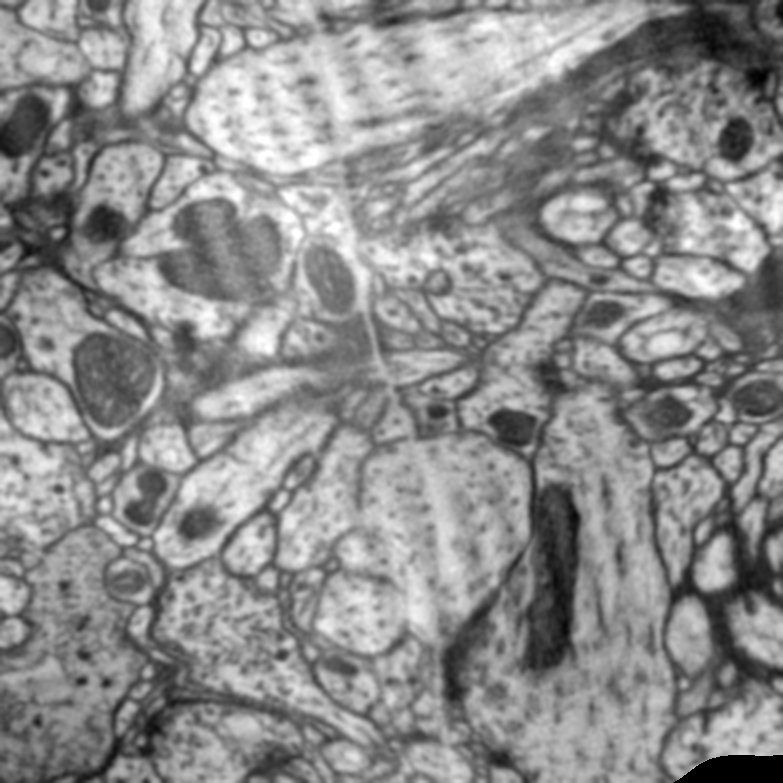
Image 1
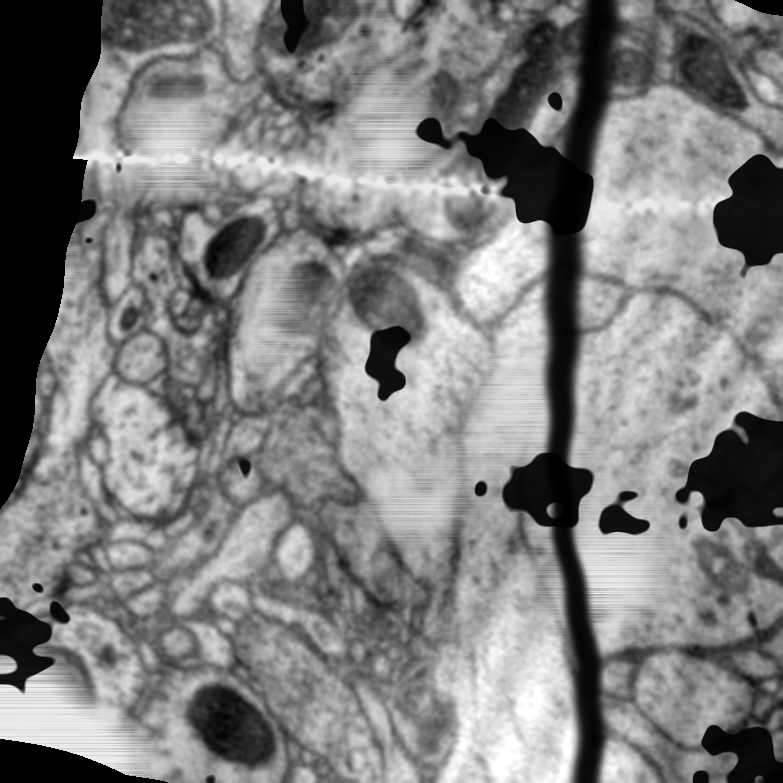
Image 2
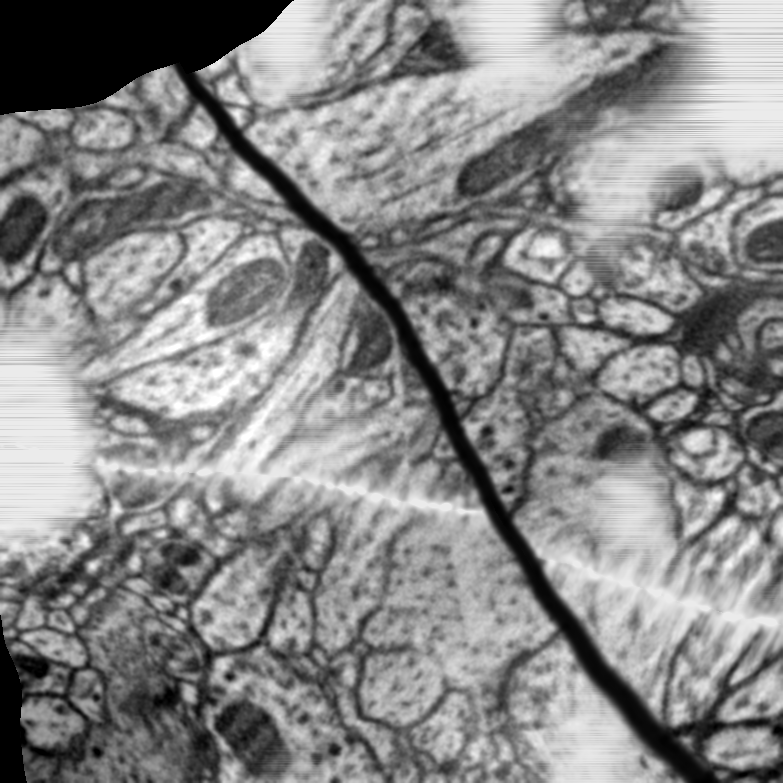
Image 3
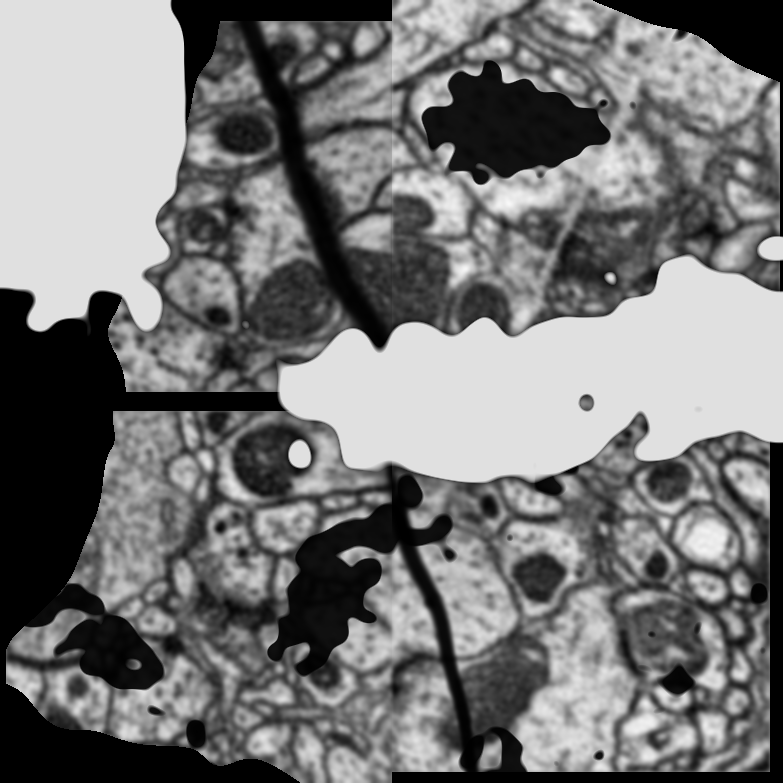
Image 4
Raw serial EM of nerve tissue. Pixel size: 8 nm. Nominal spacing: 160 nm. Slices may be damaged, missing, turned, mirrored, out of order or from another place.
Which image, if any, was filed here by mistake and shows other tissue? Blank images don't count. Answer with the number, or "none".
2

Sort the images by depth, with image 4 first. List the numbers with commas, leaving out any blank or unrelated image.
4, 1, 3

